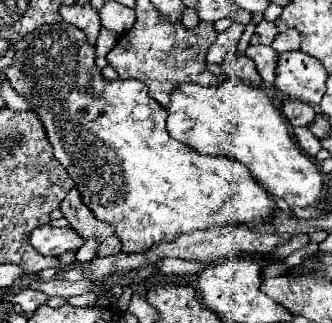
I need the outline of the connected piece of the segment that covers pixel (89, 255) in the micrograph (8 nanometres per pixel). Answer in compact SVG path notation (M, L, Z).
M87 239L85 247L77 251L77 261L91 261L97 255L97 247L99 247L99 239Z

